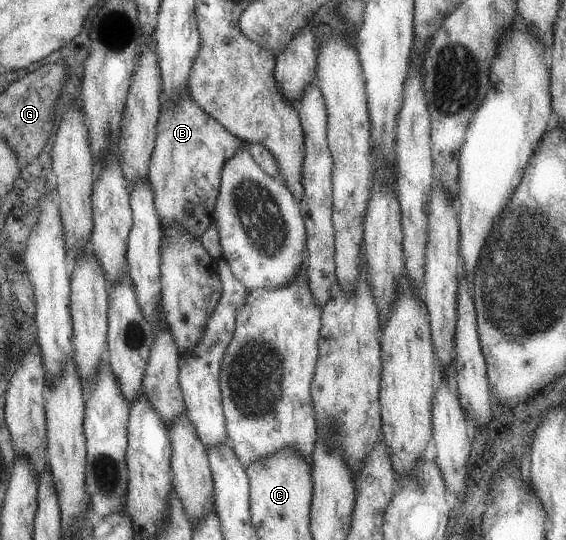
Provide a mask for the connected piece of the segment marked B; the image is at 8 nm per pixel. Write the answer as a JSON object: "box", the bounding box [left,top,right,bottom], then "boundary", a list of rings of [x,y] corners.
{"box":[147,87,242,239],"boundary":[[[187,87],[182,89],[174,102],[162,101],[160,104],[147,183],[153,193],[154,209],[161,230],[179,226],[199,239],[212,221],[222,164],[234,155],[242,142],[211,118],[191,98]]]}

